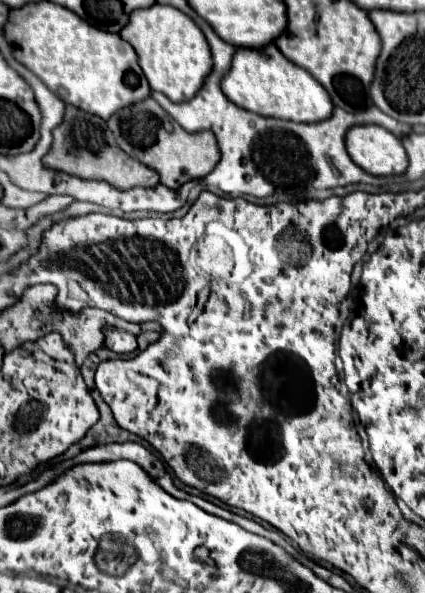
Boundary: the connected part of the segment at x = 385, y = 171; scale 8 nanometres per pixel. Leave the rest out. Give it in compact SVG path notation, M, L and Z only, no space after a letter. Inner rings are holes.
M376 124L350 128L346 148L350 158L374 176L396 176L408 168L402 140Z

